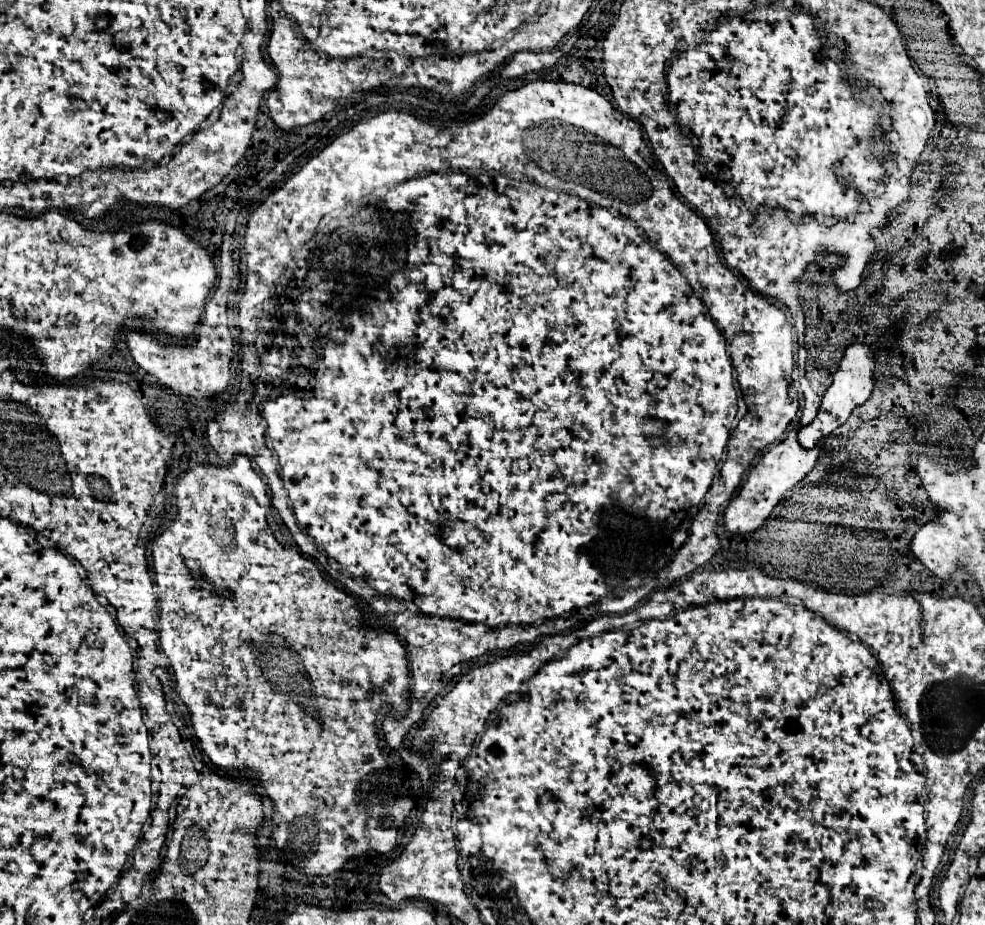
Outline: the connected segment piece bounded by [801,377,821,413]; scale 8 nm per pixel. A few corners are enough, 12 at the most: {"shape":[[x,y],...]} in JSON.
{"shape":[[805,377],[801,389],[805,393],[805,411],[815,413],[821,397],[811,389]]}

